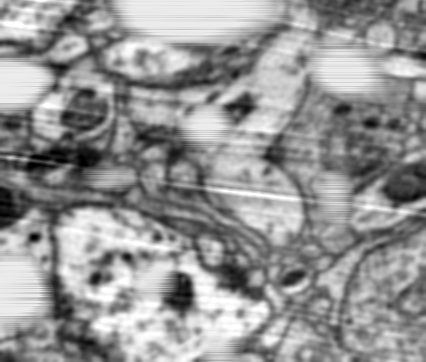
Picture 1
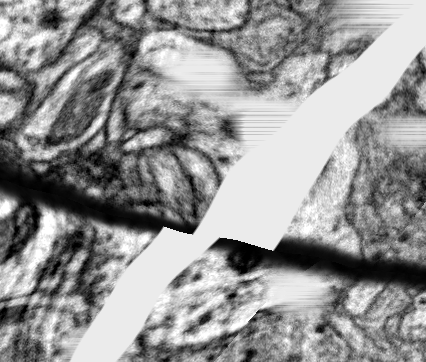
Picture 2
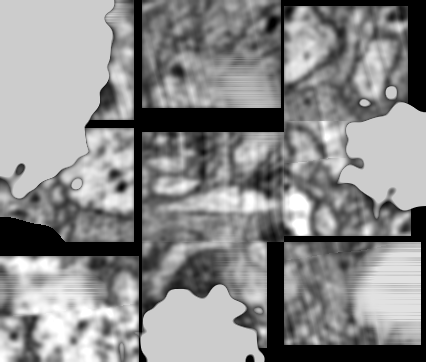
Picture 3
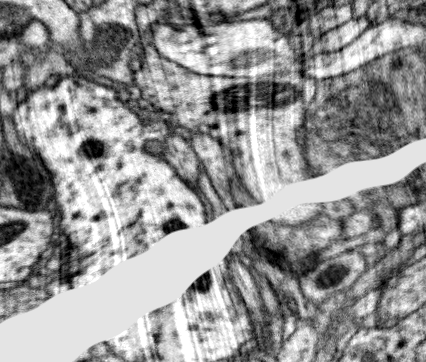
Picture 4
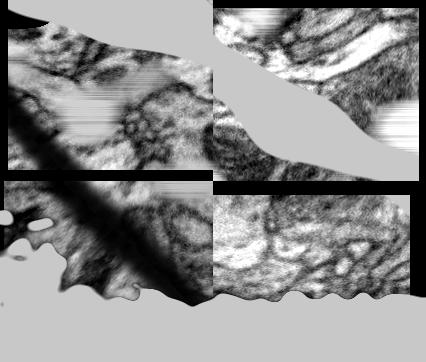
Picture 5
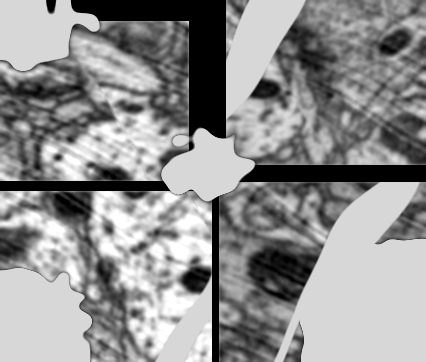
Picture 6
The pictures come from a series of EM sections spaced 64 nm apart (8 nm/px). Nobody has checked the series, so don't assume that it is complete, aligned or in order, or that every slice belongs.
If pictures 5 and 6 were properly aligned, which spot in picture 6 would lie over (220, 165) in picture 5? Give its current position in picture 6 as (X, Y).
(288, 273)

